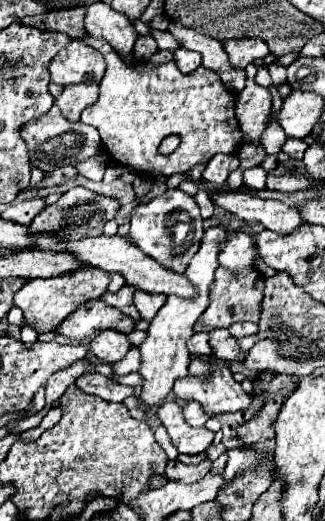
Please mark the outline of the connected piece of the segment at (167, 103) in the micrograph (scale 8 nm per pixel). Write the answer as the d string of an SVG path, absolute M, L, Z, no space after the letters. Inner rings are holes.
M87 35L81 41L91 43L107 63L107 71L99 83L99 101L83 111L81 121L99 131L103 149L115 163L151 177L169 177L191 171L217 153L235 153L241 149L245 135L235 117L235 91L225 87L215 71L199 67L199 71L183 75L175 67L175 61L161 65L137 61L127 65L103 39ZM169 135L177 135L181 143L171 155L161 155L159 145Z

